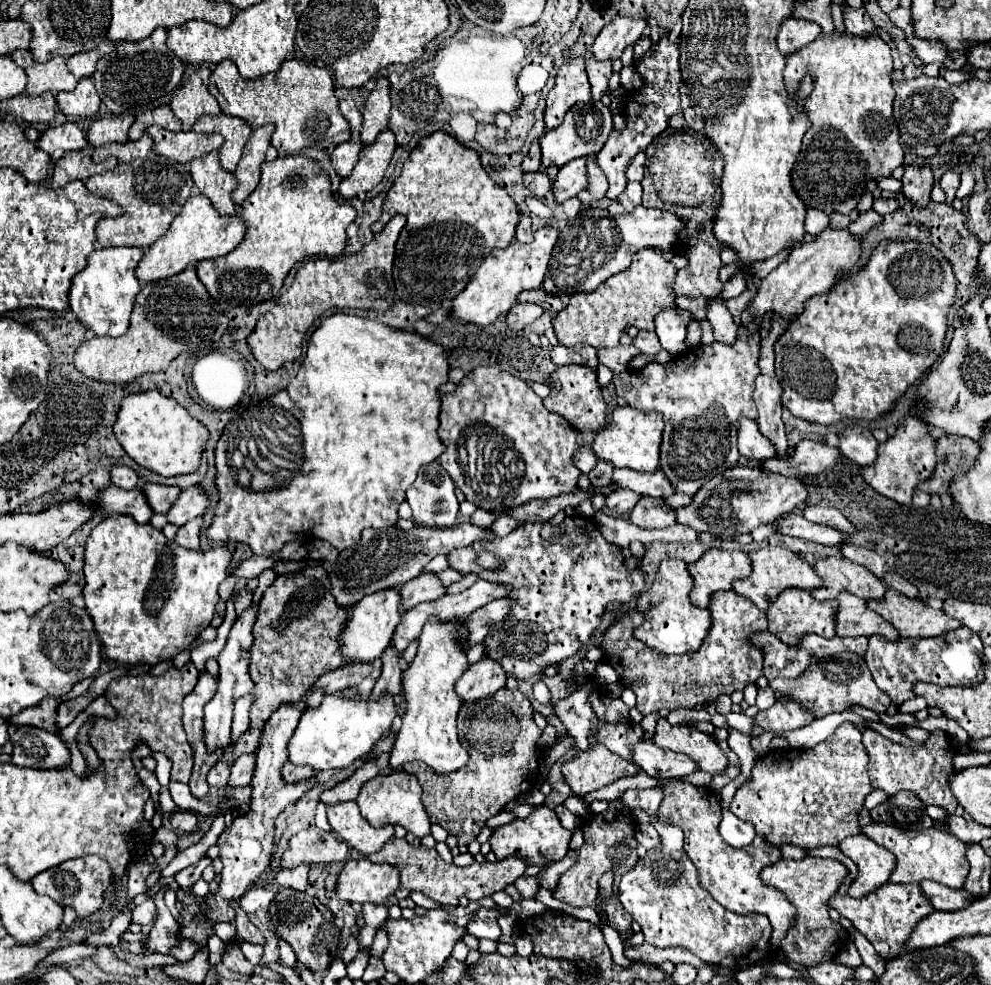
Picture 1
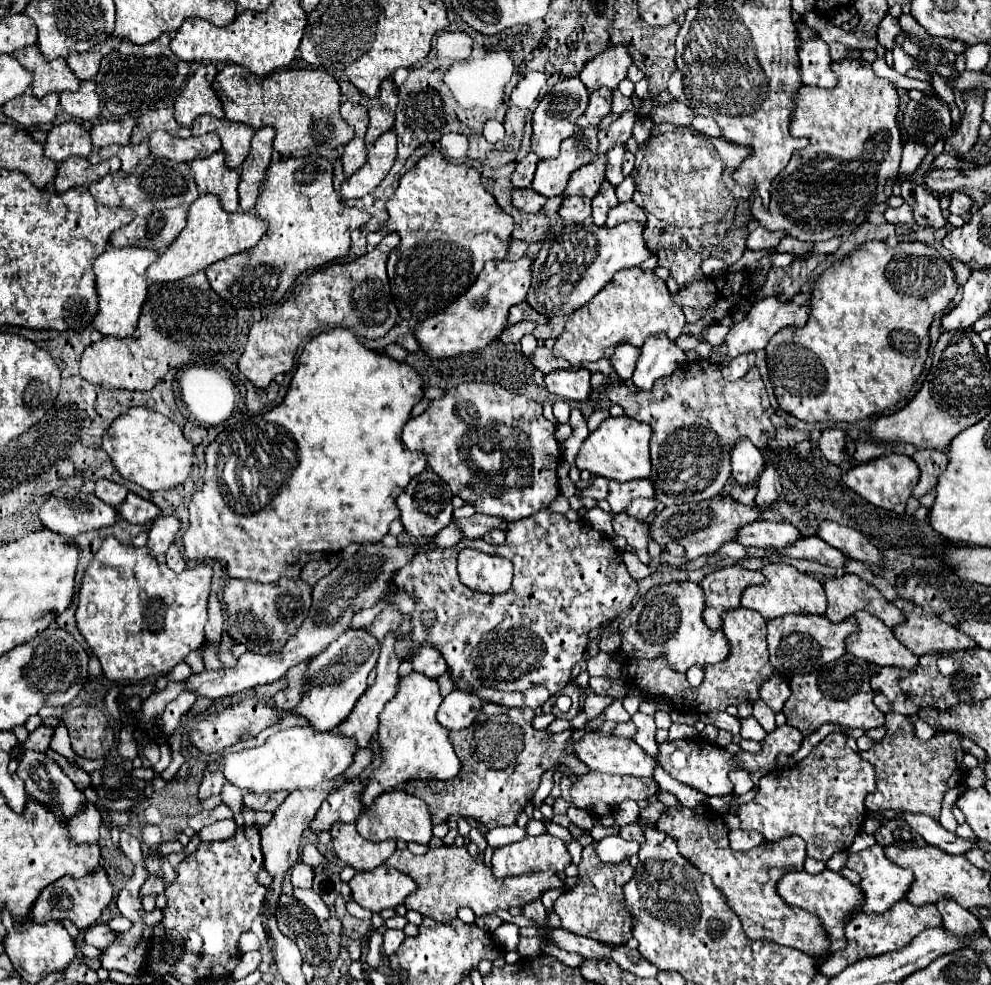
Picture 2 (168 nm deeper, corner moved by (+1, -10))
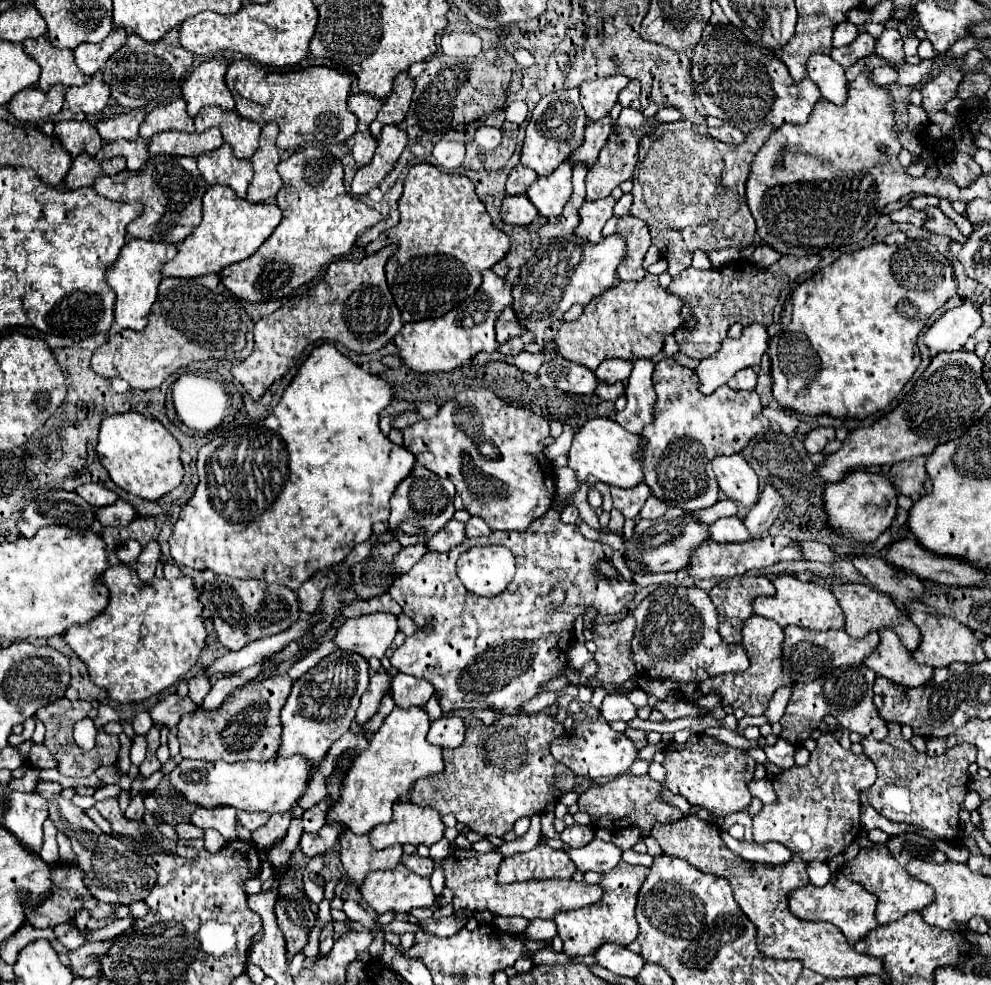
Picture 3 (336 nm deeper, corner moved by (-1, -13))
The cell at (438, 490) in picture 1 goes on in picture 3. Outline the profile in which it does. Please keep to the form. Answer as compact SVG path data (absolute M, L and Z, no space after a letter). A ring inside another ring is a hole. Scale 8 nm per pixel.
M415 462L411 474L399 482L391 496L391 516L387 520L389 532L401 546L411 546L411 544L423 544L427 536L433 536L443 528L453 518L453 496L455 496L455 486L445 480L435 476L431 470L423 468L419 462Z

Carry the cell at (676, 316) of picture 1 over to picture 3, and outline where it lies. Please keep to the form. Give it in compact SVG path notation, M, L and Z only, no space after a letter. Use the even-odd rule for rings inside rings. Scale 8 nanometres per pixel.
M637 360L633 364L629 384L625 388L627 406L615 414L615 420L631 434L641 434L643 428L653 420L653 404L657 400L651 382L653 368L655 366L651 360Z

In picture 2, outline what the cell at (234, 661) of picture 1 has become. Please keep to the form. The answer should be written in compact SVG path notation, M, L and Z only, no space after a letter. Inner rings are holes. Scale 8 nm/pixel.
M221 769L217 771L205 771L203 773L203 781L201 781L201 787L199 787L199 797L201 799L207 799L211 795L219 795L221 793L221 787L223 787L223 781L225 777L221 775Z

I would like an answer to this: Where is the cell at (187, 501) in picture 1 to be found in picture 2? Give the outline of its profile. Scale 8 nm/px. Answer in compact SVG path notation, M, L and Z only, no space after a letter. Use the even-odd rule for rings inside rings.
M173 513L167 517L159 517L153 521L153 527L149 531L149 549L153 555L161 555L169 549L169 545L175 541L177 533L181 529L181 519Z

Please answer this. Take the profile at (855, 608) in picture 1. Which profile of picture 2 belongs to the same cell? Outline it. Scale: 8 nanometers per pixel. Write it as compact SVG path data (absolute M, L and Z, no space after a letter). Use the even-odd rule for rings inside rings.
M857 611L855 619L859 627L845 639L845 647L851 655L877 665L891 665L905 669L917 667L919 657L909 653L893 637L893 631L885 623L877 621L877 617L865 611Z

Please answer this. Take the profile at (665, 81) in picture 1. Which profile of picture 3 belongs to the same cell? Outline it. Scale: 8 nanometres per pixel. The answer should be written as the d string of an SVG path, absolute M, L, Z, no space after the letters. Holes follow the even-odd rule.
M607 196L599 202L585 202L579 208L579 226L575 228L575 236L589 240L591 244L597 244L601 240L601 230L605 222L613 216L615 200L613 196Z

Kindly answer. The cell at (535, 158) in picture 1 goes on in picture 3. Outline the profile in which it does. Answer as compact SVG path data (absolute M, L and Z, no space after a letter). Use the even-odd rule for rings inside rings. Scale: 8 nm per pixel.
M517 164L505 182L505 192L507 194L525 194L527 188L535 182L535 178L537 176L535 176L535 172L531 172L531 168Z

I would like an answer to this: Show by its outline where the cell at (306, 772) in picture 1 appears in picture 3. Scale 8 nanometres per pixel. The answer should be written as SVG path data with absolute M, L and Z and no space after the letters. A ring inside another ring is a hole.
M237 812L237 820L243 828L253 832L259 826L263 826L269 820L269 816L267 816L267 812Z

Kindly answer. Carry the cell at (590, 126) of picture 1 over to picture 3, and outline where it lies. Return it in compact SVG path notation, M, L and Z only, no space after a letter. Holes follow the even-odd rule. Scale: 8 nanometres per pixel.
M563 162L551 176L537 178L527 190L527 198L537 208L539 216L547 220L555 220L565 202L571 198L571 164Z

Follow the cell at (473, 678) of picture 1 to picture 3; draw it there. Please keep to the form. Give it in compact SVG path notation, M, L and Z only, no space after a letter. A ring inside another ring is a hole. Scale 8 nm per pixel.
M439 718L431 724L427 732L427 742L441 746L441 748L457 748L463 742L465 724L461 718Z

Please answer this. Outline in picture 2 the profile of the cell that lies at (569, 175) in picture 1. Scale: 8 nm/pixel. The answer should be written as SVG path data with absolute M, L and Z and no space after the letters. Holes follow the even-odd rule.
M599 157L597 161L587 163L585 167L579 167L577 171L571 173L569 183L563 191L563 199L573 195L595 197L603 179L605 179L605 157Z

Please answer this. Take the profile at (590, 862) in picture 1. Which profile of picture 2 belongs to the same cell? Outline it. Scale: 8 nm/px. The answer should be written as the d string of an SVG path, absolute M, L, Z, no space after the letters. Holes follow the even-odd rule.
M595 843L583 849L583 861L579 863L579 881L575 887L561 893L553 909L561 917L561 927L577 935L591 937L595 941L609 941L623 945L631 939L631 921L629 911L623 903L623 885L633 877L633 867L629 861L621 863L603 863L595 853Z

